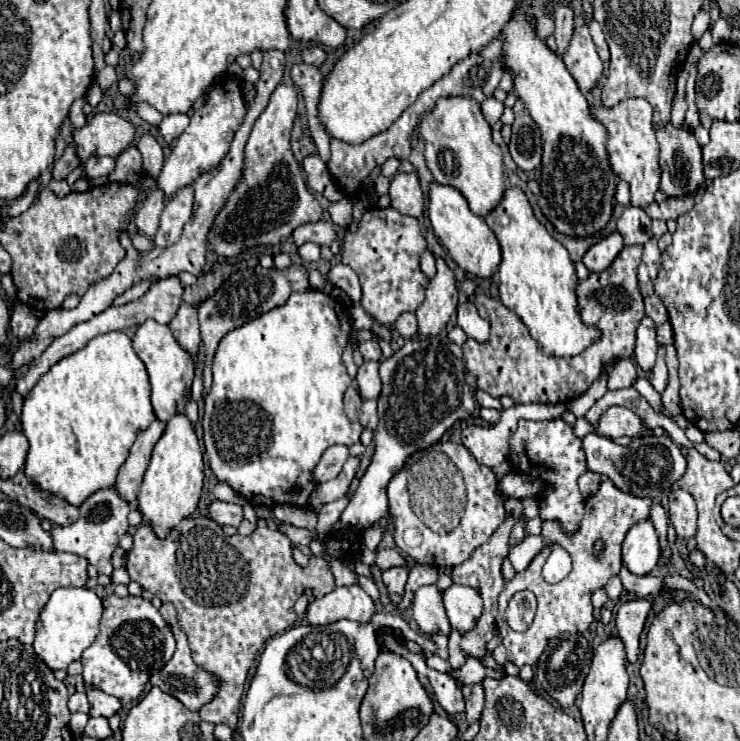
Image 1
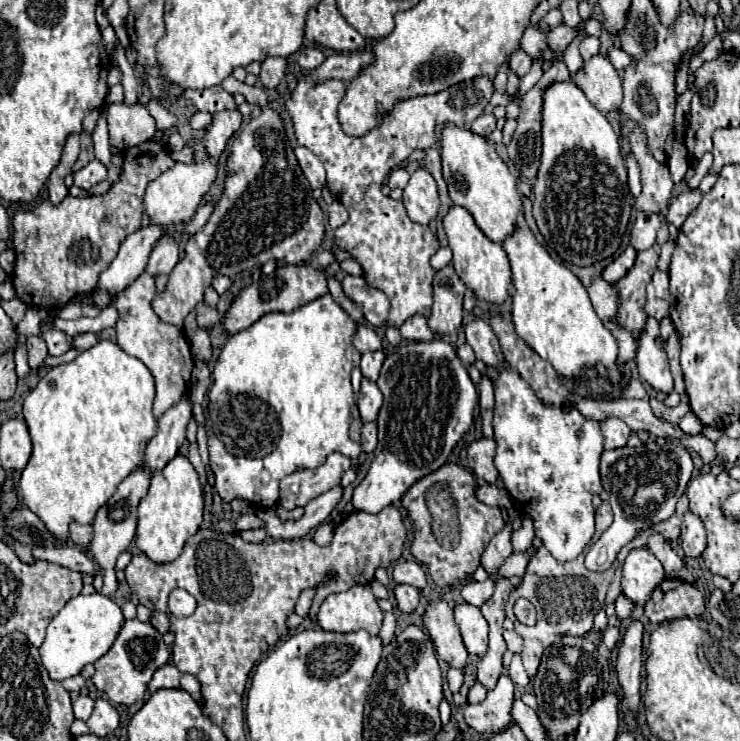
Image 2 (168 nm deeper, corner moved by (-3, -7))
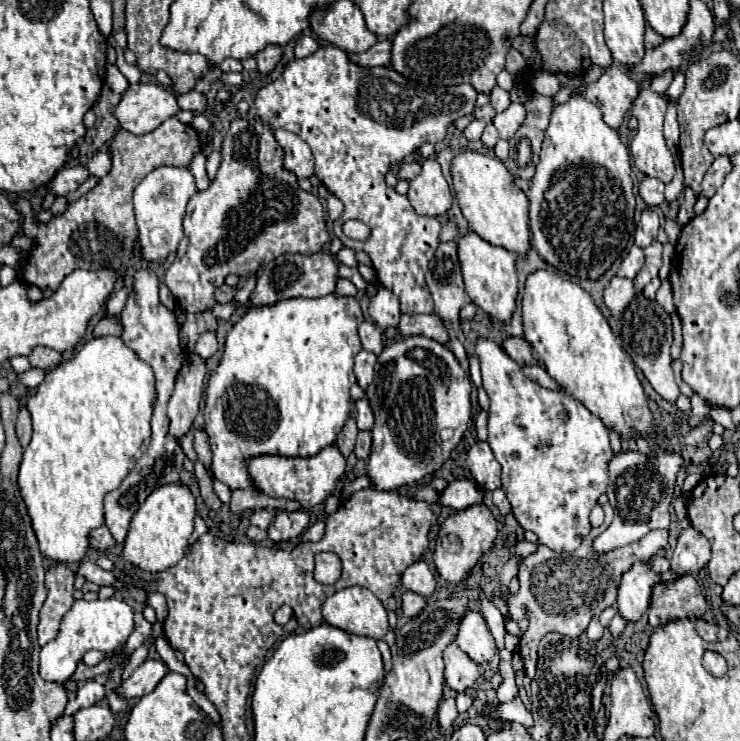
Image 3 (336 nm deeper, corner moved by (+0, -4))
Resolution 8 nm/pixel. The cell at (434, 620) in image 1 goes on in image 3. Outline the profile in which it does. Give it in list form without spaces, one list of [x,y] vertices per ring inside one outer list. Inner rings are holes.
[[[453,642],[443,652],[445,658],[445,682],[455,692],[465,692],[467,688],[475,686],[479,680],[479,668],[477,664],[461,652],[461,648]]]

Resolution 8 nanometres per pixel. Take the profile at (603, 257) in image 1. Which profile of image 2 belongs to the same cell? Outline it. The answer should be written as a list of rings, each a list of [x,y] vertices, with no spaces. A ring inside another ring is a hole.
[[[628,245],[622,255],[618,255],[610,265],[606,265],[606,269],[602,271],[602,279],[608,283],[618,281],[634,265],[634,259],[636,259],[636,249]]]

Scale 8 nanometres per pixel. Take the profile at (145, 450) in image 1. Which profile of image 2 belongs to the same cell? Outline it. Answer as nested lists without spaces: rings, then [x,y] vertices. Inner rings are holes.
[[[184,397],[178,405],[168,409],[158,419],[156,435],[148,441],[148,447],[142,457],[142,469],[154,473],[158,467],[164,467],[180,449],[186,439],[186,425],[192,417],[190,399]]]

